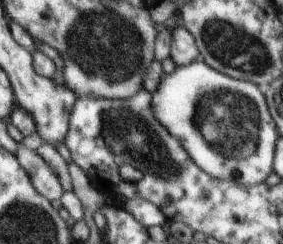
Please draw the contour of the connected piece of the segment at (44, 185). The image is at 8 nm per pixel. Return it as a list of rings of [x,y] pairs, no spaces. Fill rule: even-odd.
[[[18,143],[18,163],[28,172],[34,188],[49,201],[55,208],[62,209],[61,197],[65,192],[56,172],[44,161],[44,158],[33,149],[26,148]]]

